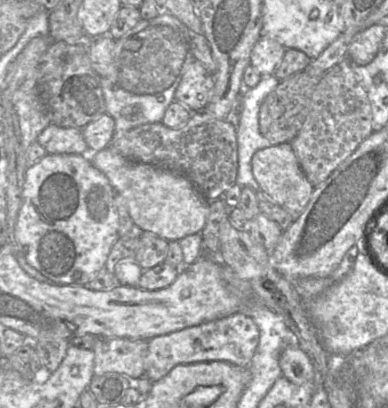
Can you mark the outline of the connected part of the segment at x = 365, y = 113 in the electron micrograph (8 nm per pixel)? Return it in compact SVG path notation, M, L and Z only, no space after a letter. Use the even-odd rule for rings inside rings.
M345 57L322 75L312 93L311 108L298 135L290 142L297 161L311 184L316 187L345 161L372 132L372 109L367 91L352 70L352 61Z

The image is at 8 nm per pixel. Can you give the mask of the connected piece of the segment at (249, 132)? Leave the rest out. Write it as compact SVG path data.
M275 75L262 76L260 82L255 87L248 89L240 98L240 116L236 127L238 153L236 184L251 187L255 191L259 190L259 185L252 173L252 157L256 151L271 146L271 143L260 133L259 110L264 98L279 82L280 80Z

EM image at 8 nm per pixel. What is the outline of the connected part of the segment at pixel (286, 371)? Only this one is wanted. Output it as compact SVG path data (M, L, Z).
M290 344L282 351L279 365L282 376L295 384L314 380L315 370L313 365L297 344Z

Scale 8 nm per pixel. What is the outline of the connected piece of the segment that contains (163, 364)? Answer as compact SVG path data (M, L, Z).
M241 312L187 327L148 340L145 357L145 377L152 383L160 380L179 364L223 361L248 367L259 342L259 330L253 319Z

